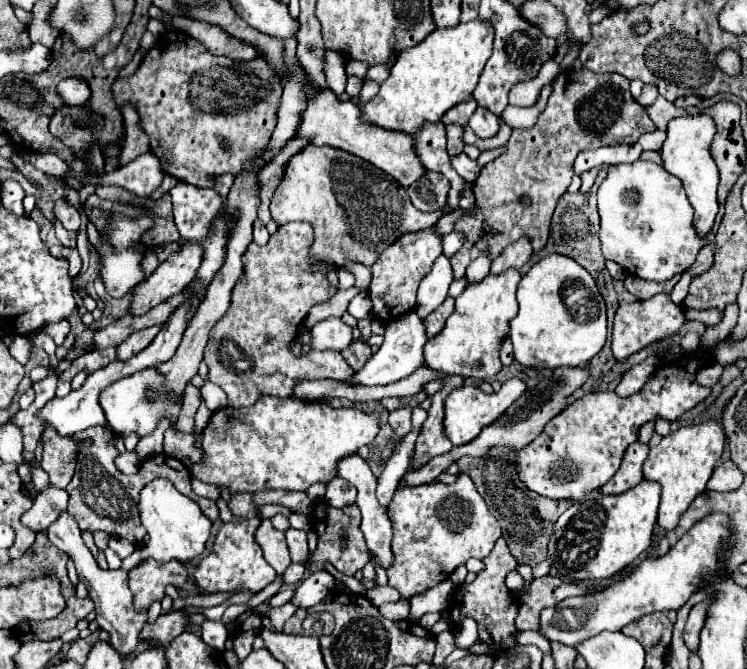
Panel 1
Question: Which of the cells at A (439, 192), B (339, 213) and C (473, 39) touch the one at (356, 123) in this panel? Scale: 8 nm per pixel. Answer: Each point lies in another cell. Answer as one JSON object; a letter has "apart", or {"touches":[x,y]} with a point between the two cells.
{"A":{"touches":[416,179]},"B":{"touches":[363,159]},"C":{"touches":[380,125]}}

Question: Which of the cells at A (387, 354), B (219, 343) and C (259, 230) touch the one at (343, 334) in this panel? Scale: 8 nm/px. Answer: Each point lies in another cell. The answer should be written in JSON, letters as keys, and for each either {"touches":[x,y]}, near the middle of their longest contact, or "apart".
{"A":"apart","B":{"touches":[325,350]},"C":"apart"}

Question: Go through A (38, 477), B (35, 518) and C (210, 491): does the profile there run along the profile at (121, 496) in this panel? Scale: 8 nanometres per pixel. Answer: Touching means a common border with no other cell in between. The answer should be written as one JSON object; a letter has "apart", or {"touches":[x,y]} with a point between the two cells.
{"A":"apart","B":{"touches":[68,499]},"C":{"touches":[198,494]}}

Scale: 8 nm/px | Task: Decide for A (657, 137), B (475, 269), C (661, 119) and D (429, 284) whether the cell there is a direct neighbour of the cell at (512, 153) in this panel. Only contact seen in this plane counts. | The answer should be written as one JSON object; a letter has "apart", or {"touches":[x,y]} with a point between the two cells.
{"A":{"touches":[644,133]},"B":{"touches":[476,257]},"C":{"touches":[650,117]},"D":{"touches":[451,267]}}

